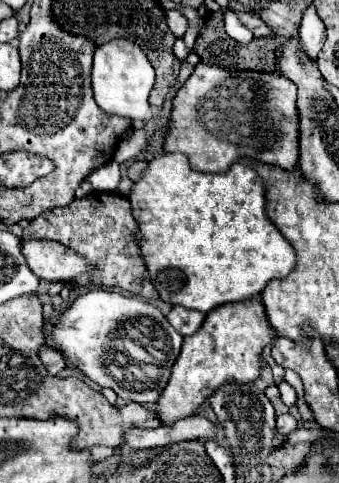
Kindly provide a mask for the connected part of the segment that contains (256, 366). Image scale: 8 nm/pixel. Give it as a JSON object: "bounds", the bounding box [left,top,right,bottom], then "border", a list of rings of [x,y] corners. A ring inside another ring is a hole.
{"bounds":[157,298,275,424],"border":[[[249,298],[247,302],[231,302],[219,306],[207,314],[203,326],[183,340],[181,354],[173,364],[169,384],[165,386],[159,402],[157,414],[163,424],[173,424],[179,418],[191,416],[199,406],[215,392],[223,382],[253,382],[261,374],[261,354],[263,348],[273,340],[275,330],[267,320],[265,306],[259,298]]]}

